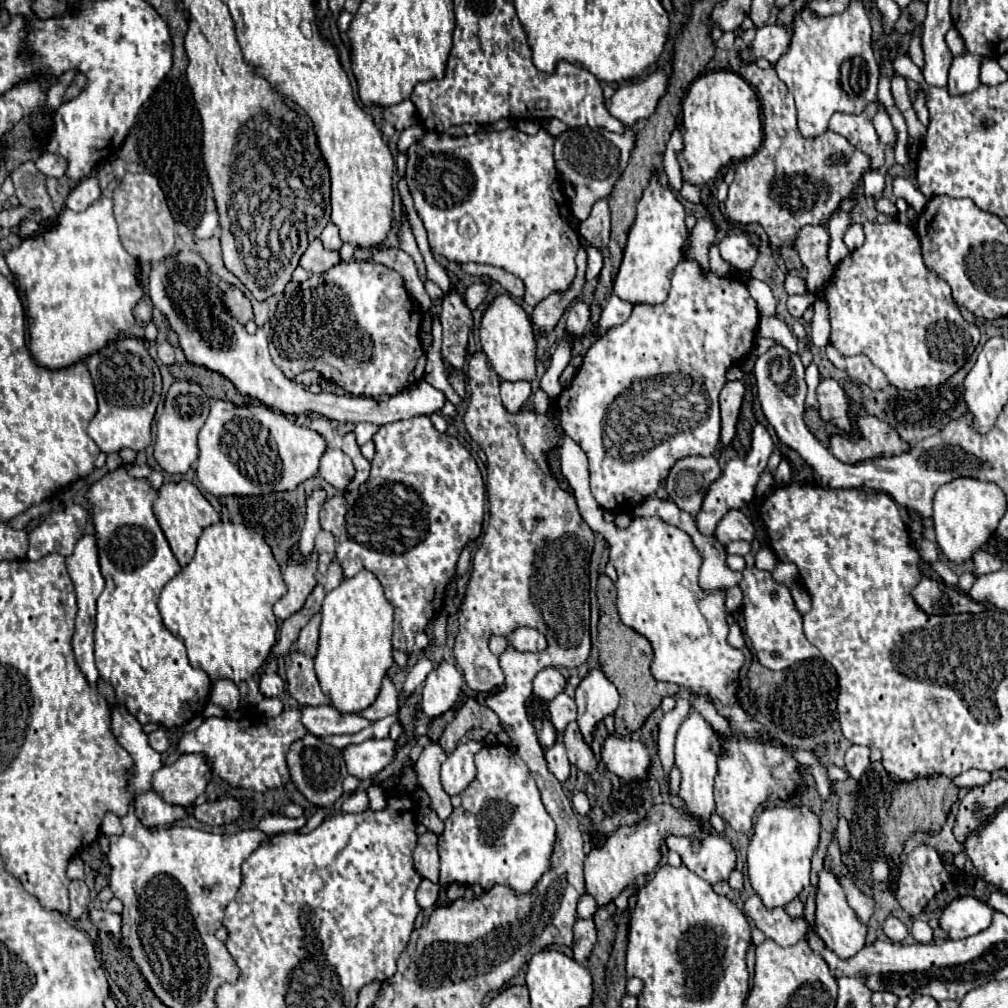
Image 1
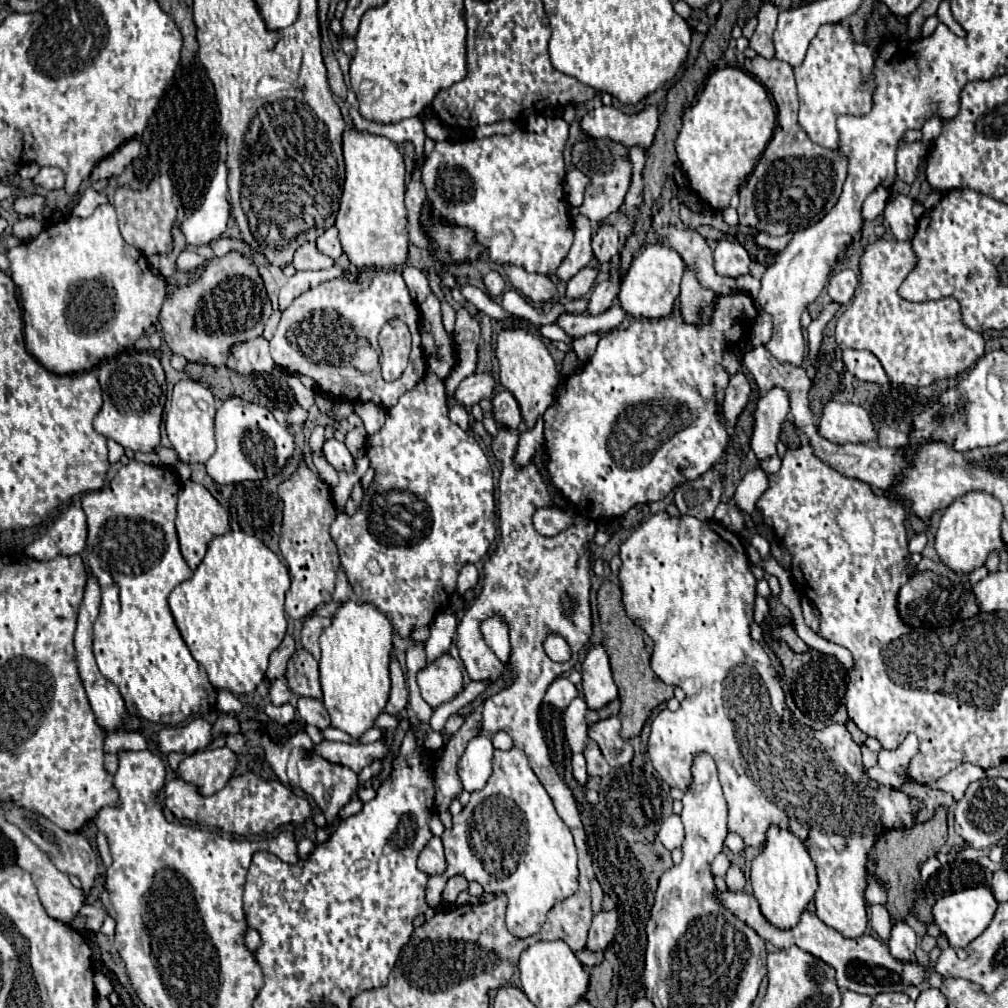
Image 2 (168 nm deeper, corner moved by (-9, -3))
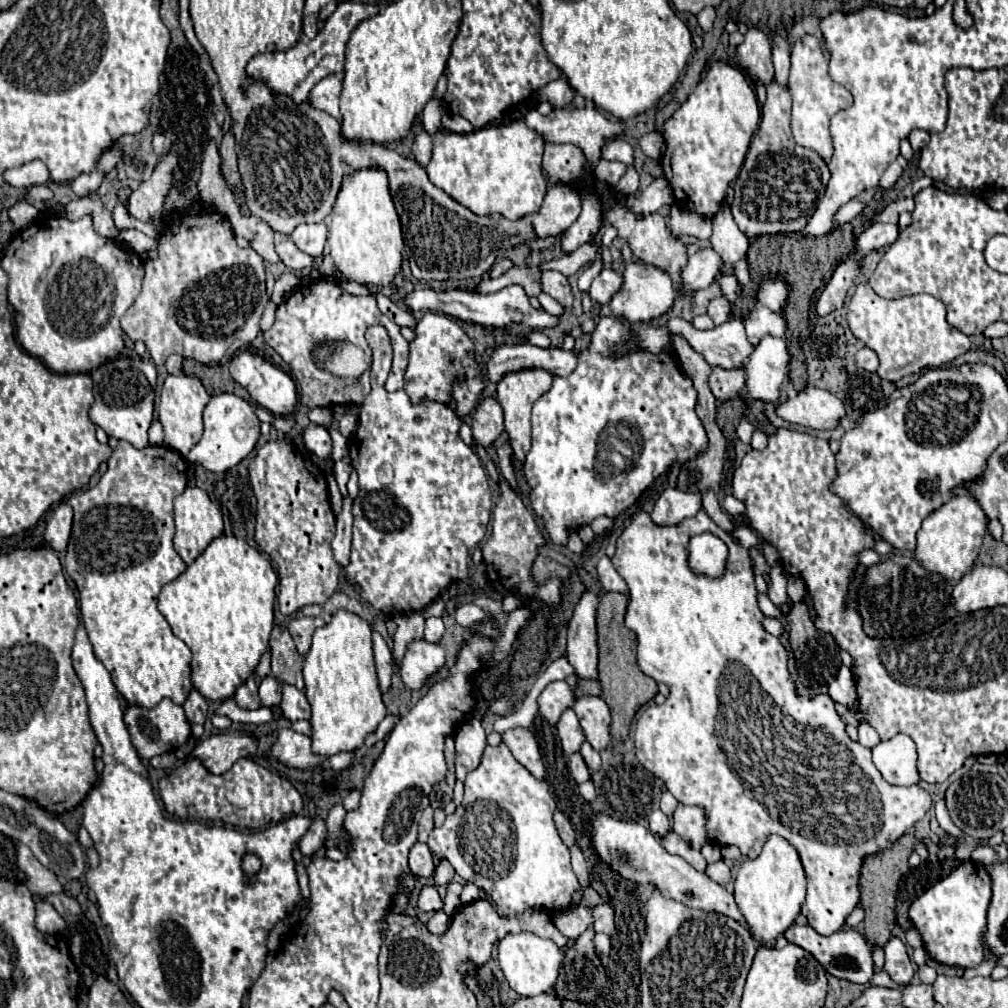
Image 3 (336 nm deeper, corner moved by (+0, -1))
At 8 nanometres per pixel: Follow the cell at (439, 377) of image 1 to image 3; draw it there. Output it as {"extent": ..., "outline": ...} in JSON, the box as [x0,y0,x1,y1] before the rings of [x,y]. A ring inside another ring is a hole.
{"extent":[473,398,503,448],"outline":[[[485,398],[473,414],[473,436],[479,446],[489,448],[503,432],[503,410],[495,398]]]}

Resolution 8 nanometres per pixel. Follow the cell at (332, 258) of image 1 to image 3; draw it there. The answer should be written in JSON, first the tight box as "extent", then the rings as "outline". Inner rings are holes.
{"extent":[277,238,313,272],"outline":[[[283,238],[277,244],[277,254],[289,270],[305,272],[313,266],[313,258],[309,258],[309,254],[301,254],[301,250],[297,250],[297,246],[293,246],[293,242],[289,242],[289,238]]]}

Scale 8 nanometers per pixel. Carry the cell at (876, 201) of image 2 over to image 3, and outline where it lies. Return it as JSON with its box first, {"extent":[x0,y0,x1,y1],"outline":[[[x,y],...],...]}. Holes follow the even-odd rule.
{"extent":[833,200,865,226],"outline":[[[849,200],[845,206],[841,206],[841,208],[835,212],[833,224],[835,224],[835,226],[841,226],[841,224],[845,224],[845,222],[851,222],[857,214],[863,212],[863,208],[865,208],[865,204],[861,204],[859,200]]]}

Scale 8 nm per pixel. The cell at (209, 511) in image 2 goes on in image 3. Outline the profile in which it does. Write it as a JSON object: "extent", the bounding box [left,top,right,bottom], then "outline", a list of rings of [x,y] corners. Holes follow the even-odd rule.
{"extent":[173,488,223,564],"outline":[[[187,488],[181,496],[175,498],[175,524],[177,532],[173,538],[173,546],[185,564],[191,564],[209,546],[211,540],[223,534],[221,510],[211,502],[207,492],[201,488]]]}

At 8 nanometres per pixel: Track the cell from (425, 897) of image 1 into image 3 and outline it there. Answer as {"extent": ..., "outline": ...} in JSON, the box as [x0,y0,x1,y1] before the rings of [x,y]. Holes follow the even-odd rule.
{"extent":[427,742,581,916],"outline":[[[501,742],[499,746],[485,748],[481,764],[465,778],[465,798],[461,808],[453,816],[447,816],[441,828],[433,828],[427,846],[439,858],[447,858],[465,882],[483,888],[497,904],[501,916],[519,916],[535,906],[551,912],[565,910],[571,906],[573,894],[581,886],[571,868],[569,848],[557,834],[553,822],[555,810],[555,798],[551,796],[547,782],[537,780],[529,770],[525,770],[525,766],[521,766],[513,758],[511,750]]]}

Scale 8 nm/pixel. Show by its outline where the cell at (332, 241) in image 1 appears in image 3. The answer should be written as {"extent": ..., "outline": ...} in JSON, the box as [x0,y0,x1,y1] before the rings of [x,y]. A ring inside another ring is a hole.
{"extent":[289,222,327,258],"outline":[[[321,222],[321,224],[299,224],[291,234],[289,238],[295,242],[295,246],[317,258],[323,254],[323,248],[325,248],[325,240],[327,240],[327,226]]]}

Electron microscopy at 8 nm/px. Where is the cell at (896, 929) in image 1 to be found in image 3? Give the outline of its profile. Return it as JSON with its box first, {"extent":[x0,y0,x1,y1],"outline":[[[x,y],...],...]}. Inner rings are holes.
{"extent":[885,938,913,986],"outline":[[[891,938],[885,950],[885,970],[889,972],[891,980],[899,986],[909,986],[913,978],[913,964],[907,956],[907,948],[899,938]]]}

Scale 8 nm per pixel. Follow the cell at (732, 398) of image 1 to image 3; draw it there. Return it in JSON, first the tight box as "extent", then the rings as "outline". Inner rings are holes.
{"extent":[709,368,745,402],"outline":[[[713,368],[709,376],[709,388],[719,402],[735,398],[745,386],[745,372],[741,368]]]}

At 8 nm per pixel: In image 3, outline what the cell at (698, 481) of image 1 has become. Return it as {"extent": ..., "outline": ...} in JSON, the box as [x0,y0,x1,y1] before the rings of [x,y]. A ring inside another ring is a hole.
{"extent":[651,488,701,526],"outline":[[[667,488],[651,512],[651,520],[657,526],[677,526],[685,518],[695,516],[701,510],[699,494],[681,494],[681,490]]]}

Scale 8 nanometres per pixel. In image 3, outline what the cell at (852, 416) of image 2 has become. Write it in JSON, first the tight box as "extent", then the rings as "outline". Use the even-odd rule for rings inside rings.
{"extent":[775,386,845,430],"outline":[[[807,386],[797,396],[779,402],[775,406],[775,414],[793,424],[815,430],[829,430],[835,428],[845,416],[845,406],[835,394]]]}

